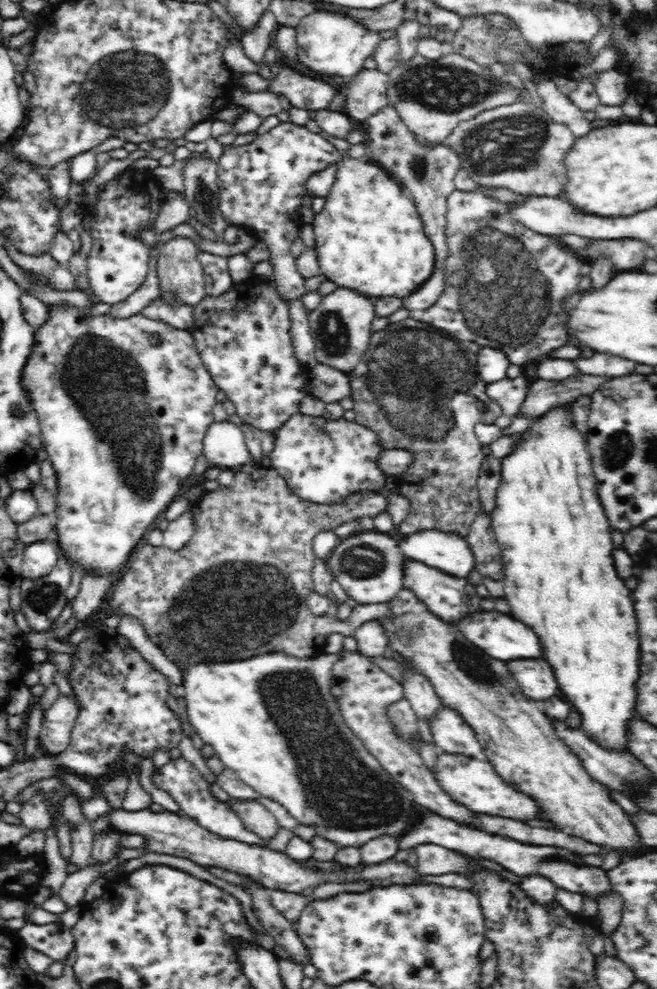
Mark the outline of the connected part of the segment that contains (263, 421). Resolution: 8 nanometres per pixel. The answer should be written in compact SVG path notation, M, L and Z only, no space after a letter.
M264 282L260 296L240 296L236 290L220 294L205 293L198 306L193 308L194 324L190 328L195 347L209 369L216 387L222 389L234 403L236 413L243 420L260 430L274 431L292 415L299 413L300 400L308 396L310 368L297 359L294 352L290 304L280 295L277 286Z

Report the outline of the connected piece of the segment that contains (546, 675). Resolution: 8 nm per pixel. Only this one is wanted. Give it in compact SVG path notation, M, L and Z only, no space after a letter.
M510 660L506 662L510 673L514 674L520 689L526 692L526 696L534 700L546 700L550 696L556 696L558 682L554 678L554 672L546 660Z

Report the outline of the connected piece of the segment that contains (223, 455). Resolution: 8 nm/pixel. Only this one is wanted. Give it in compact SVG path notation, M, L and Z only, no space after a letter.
M212 421L203 438L203 455L212 466L223 470L237 470L244 463L253 462L244 443L244 433L231 421Z

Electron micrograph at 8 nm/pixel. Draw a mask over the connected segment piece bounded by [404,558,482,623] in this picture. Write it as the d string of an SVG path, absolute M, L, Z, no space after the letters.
M405 558L404 588L411 590L437 617L448 623L458 622L474 612L480 612L481 596L476 592L476 586L468 583L466 577L455 577L441 570L426 566L422 562Z

